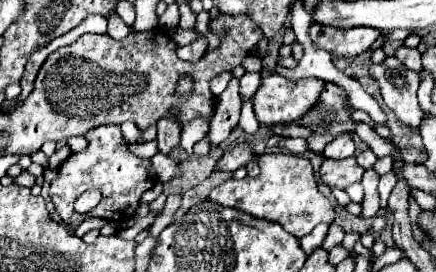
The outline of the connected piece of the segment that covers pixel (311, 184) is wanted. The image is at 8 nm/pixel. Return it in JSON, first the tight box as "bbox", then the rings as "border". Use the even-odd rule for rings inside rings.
{"bbox":[207,154,335,238],"border":[[[263,154],[259,158],[259,166],[261,174],[257,178],[251,176],[245,176],[243,180],[229,178],[217,188],[213,188],[207,198],[219,206],[251,214],[253,218],[263,218],[281,224],[283,230],[293,234],[295,238],[303,238],[321,222],[325,224],[333,222],[335,210],[331,202],[317,190],[313,168],[307,158],[297,154]]]}

